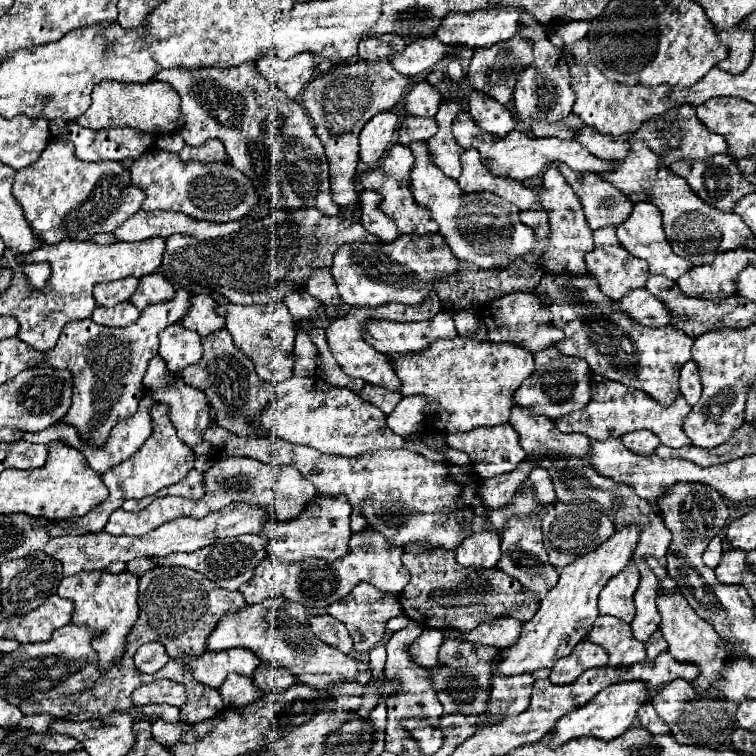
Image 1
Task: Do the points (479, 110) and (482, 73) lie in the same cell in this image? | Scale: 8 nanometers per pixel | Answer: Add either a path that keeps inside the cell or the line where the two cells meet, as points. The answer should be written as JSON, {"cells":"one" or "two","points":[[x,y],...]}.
{"cells":"two","points":[[470,91],[481,92],[482,94],[485,94],[486,96],[490,96],[490,98],[493,98],[496,102],[506,105]]}

